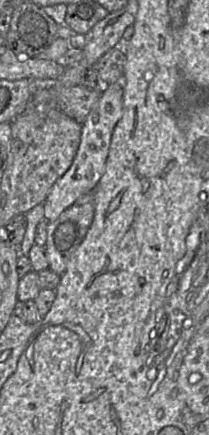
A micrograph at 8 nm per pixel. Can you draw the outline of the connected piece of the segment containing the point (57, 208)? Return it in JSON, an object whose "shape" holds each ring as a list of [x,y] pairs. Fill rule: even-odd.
{"shape":[[[121,82],[104,85],[98,101],[93,105],[84,123],[78,150],[69,169],[56,180],[44,203],[44,217],[54,221],[79,197],[92,191],[105,171],[105,163],[111,143],[111,136],[123,114],[123,87]]]}

